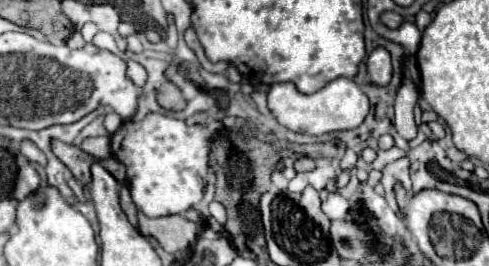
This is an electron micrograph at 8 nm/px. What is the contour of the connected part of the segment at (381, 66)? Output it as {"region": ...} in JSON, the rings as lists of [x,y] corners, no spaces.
{"region":[[[383,46],[375,48],[369,54],[367,72],[369,72],[369,78],[371,78],[373,84],[381,84],[381,86],[389,84],[391,74],[393,74],[393,66],[391,66],[391,56],[389,56],[389,52]]]}

